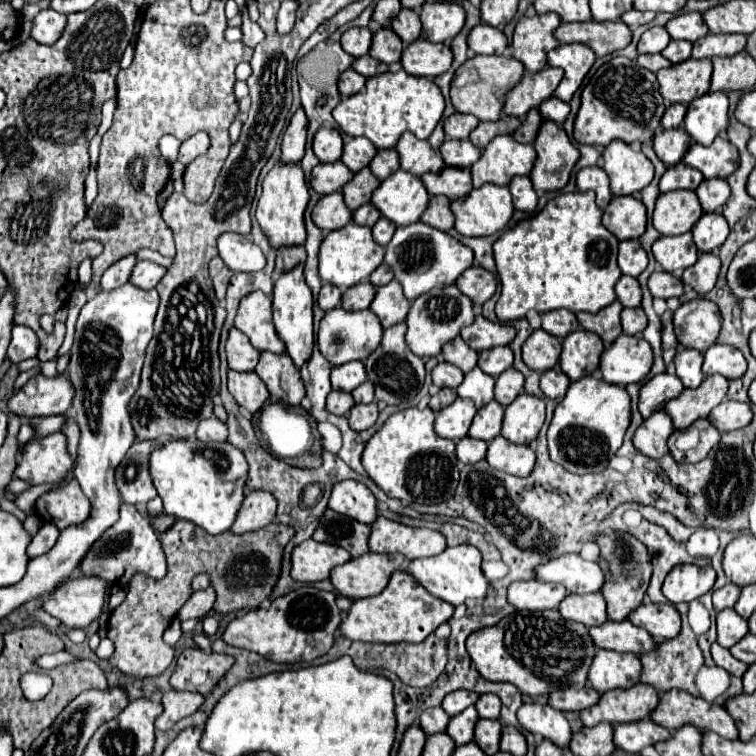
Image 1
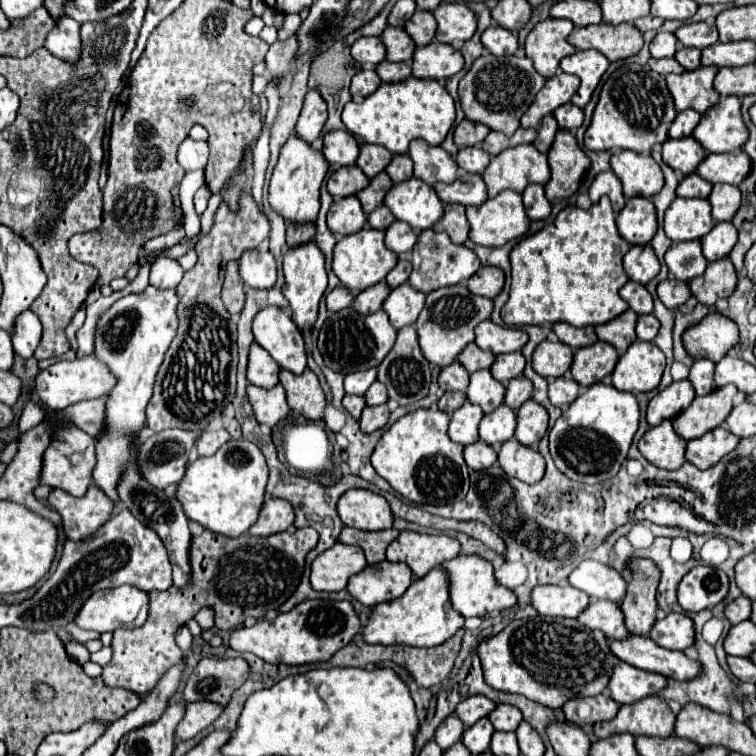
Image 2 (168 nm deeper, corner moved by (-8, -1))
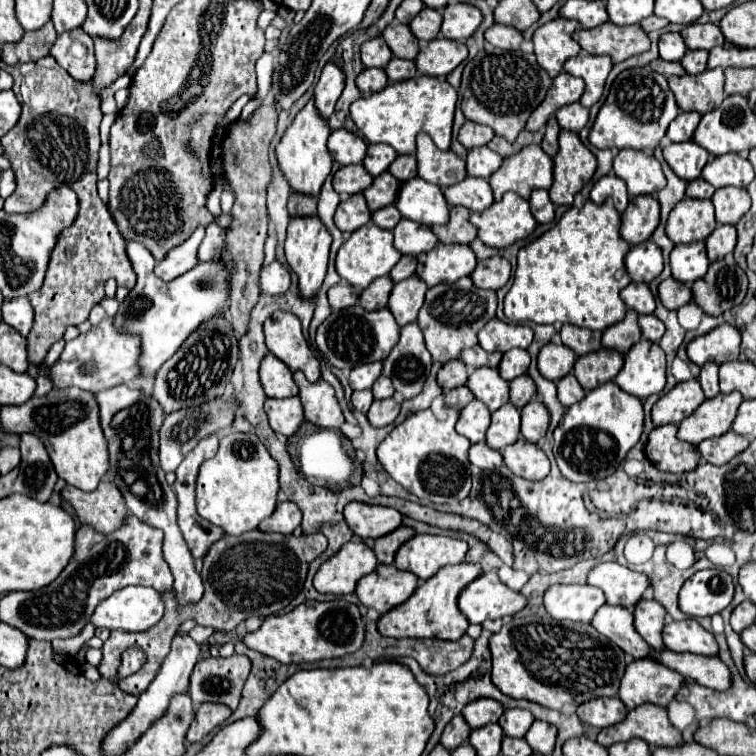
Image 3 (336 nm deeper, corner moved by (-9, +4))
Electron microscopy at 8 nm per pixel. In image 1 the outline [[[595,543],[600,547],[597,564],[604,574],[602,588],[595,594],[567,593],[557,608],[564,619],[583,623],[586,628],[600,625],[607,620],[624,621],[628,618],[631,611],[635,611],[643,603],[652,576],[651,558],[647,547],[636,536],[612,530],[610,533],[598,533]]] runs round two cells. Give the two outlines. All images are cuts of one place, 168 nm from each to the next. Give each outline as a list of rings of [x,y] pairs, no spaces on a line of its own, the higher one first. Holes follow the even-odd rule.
[[[612,530],[598,533],[596,542],[600,547],[598,565],[604,574],[604,584],[599,593],[604,596],[608,620],[624,621],[631,611],[643,603],[652,576],[651,558],[644,543],[630,533]]]
[[[599,592],[595,594],[567,593],[557,611],[564,616],[564,619],[583,623],[586,628],[600,625],[608,620],[605,599]]]

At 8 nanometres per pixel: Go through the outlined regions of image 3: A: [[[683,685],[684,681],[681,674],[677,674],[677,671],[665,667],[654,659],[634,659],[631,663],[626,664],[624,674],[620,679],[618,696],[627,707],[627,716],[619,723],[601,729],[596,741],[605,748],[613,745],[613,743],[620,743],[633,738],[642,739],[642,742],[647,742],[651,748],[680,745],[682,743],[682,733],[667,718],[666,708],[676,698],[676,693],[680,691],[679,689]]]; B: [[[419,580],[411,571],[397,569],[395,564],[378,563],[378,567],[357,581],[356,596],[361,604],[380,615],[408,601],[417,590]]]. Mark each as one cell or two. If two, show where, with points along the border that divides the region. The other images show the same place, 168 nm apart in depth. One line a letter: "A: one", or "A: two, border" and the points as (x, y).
A: two, border (666, 707), (653, 702), (643, 702), (628, 710)
B: one

